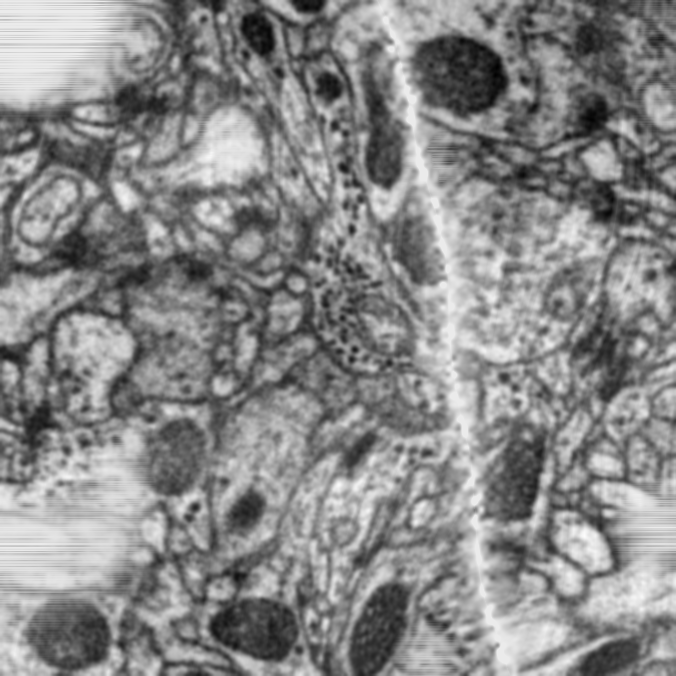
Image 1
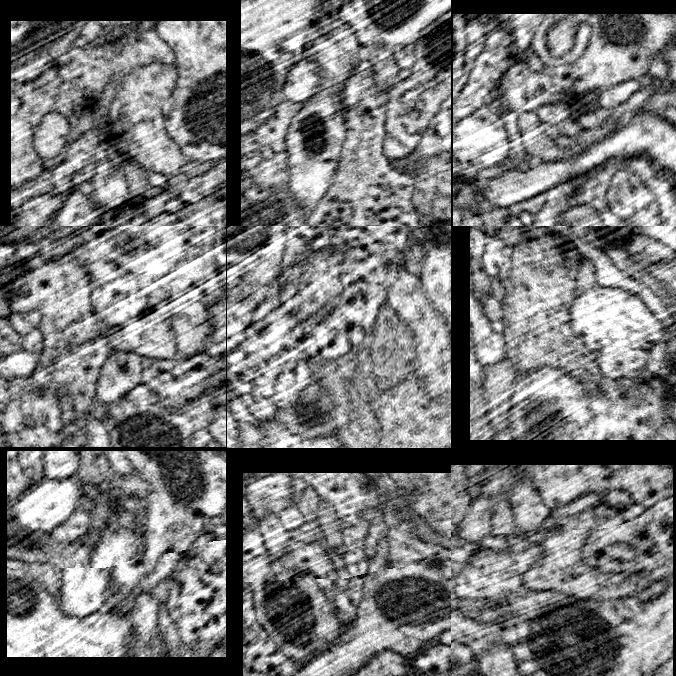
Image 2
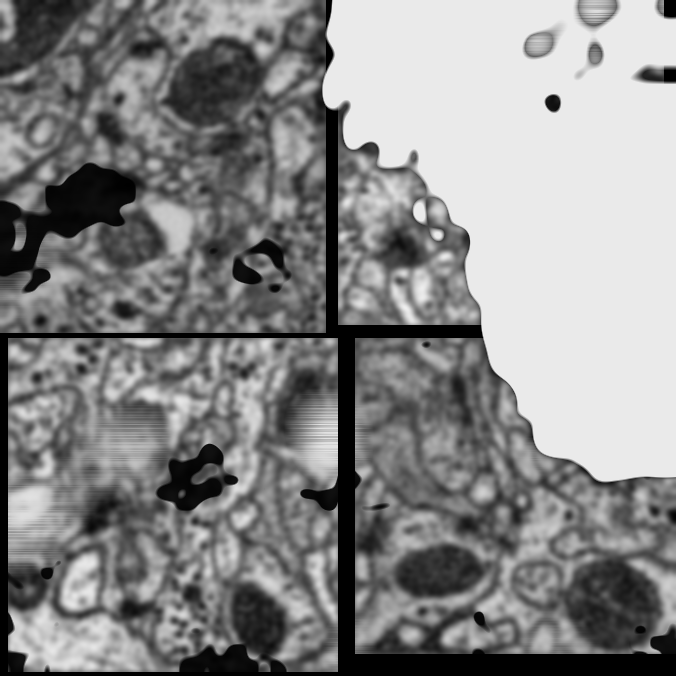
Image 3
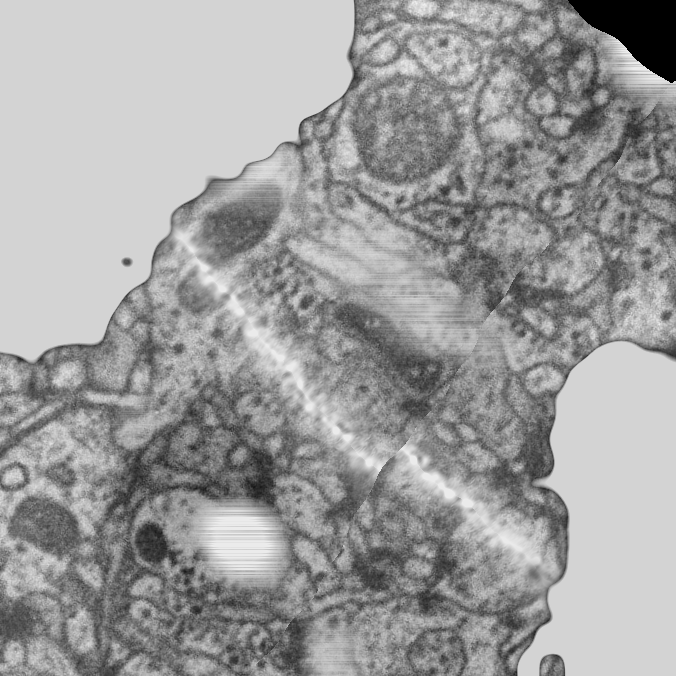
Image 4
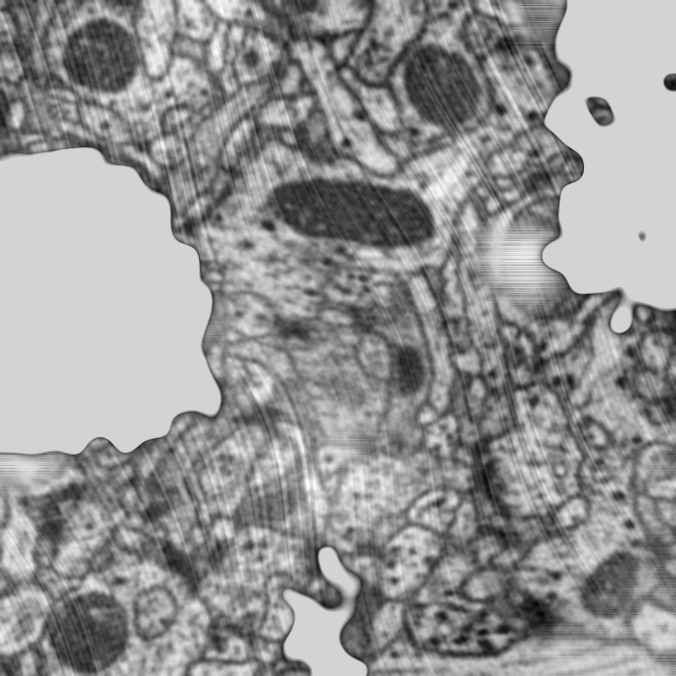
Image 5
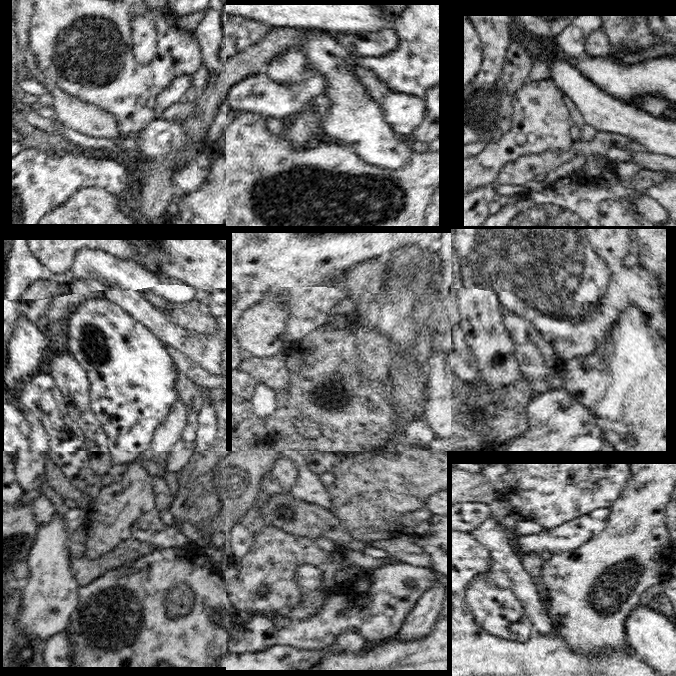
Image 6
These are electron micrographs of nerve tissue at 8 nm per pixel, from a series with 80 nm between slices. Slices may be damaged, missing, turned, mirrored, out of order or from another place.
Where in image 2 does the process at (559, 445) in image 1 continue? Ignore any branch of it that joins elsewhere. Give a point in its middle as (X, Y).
(95, 434)

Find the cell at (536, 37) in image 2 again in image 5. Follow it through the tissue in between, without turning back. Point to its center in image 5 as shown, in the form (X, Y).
(156, 25)

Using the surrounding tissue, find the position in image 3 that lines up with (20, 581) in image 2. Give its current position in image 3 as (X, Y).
(28, 568)

